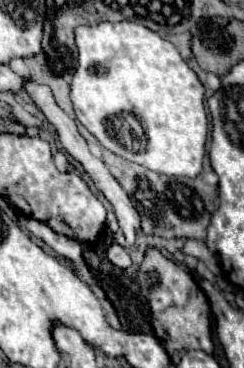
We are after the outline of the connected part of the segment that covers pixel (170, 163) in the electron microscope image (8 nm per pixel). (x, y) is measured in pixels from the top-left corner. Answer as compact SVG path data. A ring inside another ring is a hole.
M120 21L120 23L100 23L96 27L78 27L76 29L76 45L78 45L78 69L76 69L76 75L74 75L74 81L72 81L72 103L74 103L74 111L76 111L76 117L78 121L106 147L110 149L112 153L128 159L128 161L134 161L150 171L156 171L156 173L162 173L162 175L170 175L170 177L198 177L202 173L202 161L204 161L204 155L206 155L206 137L208 137L208 117L206 117L206 109L204 109L204 85L200 83L198 75L188 67L188 63L180 57L178 49L168 41L164 39L158 33L150 31L148 27L142 27L140 23L134 23L134 21ZM124 115L132 115L130 119L134 121L124 121Z

